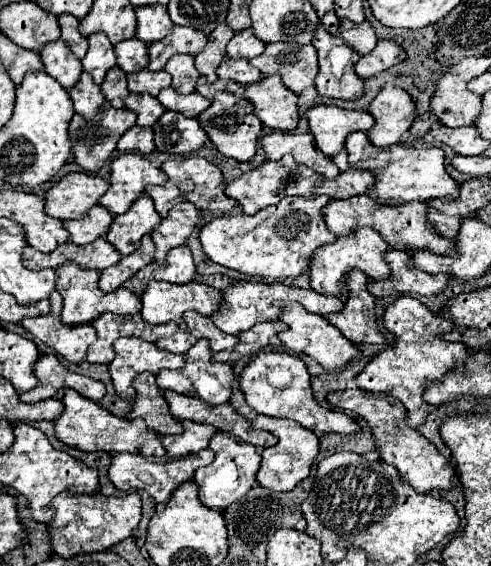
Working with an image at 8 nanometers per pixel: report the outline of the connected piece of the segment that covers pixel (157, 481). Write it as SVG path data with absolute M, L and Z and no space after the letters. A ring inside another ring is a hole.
M207 448L207 450L201 450L197 454L189 454L189 456L183 456L179 460L169 460L169 458L143 458L143 456L137 456L137 454L113 454L113 460L111 460L111 466L109 466L109 480L113 482L113 486L117 490L147 490L149 496L155 500L155 502L161 502L161 504L167 504L169 502L169 496L173 494L173 490L181 484L181 482L187 482L187 480L193 480L193 474L199 466L207 466L211 460L215 458L215 454Z

